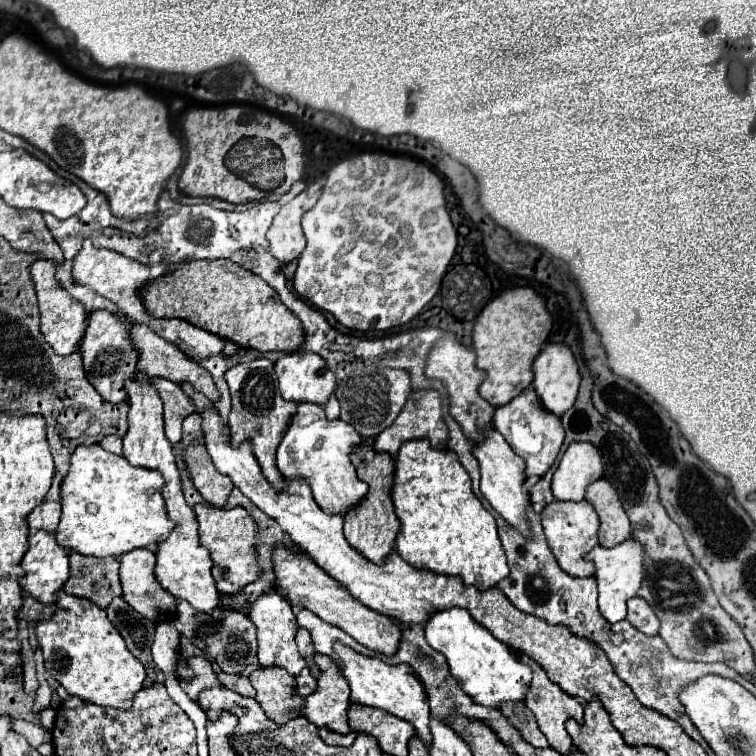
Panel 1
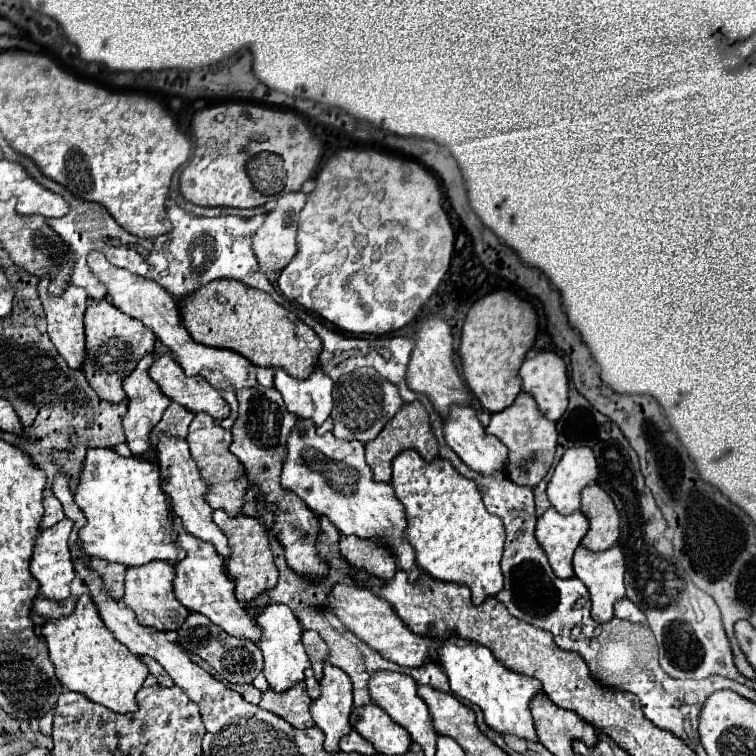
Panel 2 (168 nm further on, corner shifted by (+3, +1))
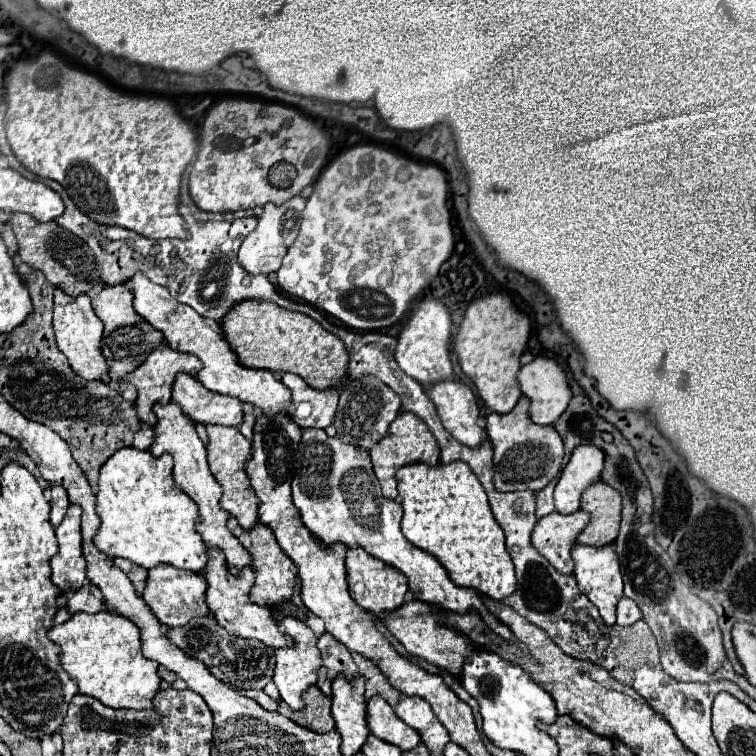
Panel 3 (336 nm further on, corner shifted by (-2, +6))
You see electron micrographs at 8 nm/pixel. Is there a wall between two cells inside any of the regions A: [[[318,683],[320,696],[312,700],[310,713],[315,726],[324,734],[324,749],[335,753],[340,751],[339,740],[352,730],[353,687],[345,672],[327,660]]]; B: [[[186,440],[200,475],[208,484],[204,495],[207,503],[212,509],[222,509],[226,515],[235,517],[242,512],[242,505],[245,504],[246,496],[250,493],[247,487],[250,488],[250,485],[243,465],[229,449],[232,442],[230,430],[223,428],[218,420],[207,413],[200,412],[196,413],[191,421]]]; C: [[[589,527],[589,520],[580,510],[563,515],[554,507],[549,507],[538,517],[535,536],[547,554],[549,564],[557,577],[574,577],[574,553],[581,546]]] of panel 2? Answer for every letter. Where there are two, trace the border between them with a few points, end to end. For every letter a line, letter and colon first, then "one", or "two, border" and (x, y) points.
A: one
B: one
C: one

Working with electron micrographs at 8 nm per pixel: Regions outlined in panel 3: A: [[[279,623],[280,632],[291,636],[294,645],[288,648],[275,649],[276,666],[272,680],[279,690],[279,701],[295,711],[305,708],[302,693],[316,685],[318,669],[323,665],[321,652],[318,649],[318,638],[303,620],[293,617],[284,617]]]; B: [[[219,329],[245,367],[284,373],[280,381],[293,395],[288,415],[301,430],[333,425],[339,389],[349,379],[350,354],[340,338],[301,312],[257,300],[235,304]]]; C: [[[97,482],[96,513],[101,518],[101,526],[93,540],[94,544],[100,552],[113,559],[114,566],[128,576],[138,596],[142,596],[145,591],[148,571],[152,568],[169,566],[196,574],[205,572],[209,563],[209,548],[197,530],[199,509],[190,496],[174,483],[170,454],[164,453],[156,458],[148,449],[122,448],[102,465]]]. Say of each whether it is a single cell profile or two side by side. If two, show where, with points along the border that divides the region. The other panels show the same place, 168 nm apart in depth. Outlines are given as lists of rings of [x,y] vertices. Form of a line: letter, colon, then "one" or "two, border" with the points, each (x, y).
A: one
B: two, border (284, 373), (286, 371), (296, 373), (315, 389), (338, 389)
C: two, border (112, 558), (117, 556), (125, 557), (147, 571)

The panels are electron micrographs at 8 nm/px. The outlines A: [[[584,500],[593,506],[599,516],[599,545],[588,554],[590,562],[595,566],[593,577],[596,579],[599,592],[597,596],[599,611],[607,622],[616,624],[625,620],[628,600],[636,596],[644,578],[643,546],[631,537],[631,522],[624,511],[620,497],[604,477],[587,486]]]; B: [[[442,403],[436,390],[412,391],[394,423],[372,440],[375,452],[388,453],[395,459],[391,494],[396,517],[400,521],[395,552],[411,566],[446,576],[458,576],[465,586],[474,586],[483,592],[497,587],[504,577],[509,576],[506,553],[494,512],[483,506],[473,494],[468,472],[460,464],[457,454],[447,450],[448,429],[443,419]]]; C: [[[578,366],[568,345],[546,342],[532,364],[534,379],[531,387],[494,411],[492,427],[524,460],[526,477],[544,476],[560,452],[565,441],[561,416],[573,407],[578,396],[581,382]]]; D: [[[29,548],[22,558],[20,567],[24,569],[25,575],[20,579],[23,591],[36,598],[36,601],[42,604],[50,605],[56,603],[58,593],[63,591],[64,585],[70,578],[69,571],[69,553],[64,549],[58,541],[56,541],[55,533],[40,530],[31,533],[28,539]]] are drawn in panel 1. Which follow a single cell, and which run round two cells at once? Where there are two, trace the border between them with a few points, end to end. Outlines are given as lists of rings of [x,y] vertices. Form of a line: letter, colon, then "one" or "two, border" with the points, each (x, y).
A: two, border (631, 537), (613, 546), (599, 545)
B: two, border (446, 449), (435, 449), (424, 438), (408, 439), (398, 448), (396, 459)
C: two, border (531, 386), (543, 407), (560, 417)
D: one

